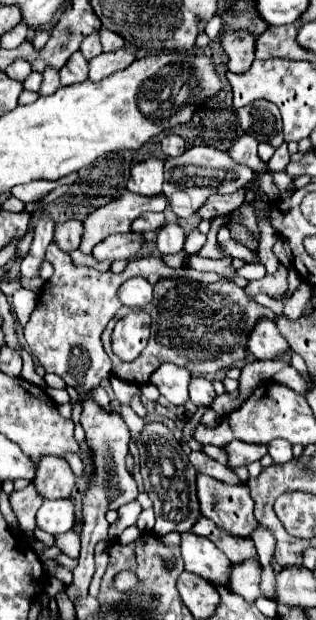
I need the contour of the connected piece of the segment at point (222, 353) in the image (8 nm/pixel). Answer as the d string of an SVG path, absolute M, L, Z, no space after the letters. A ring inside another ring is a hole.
M162 279L154 285L154 299L144 307L144 313L152 317L152 333L142 355L130 363L120 361L110 347L106 347L112 359L112 373L128 383L148 383L150 373L164 361L188 369L192 375L208 375L222 367L234 365L246 357L246 337L258 317L272 319L274 313L248 299L246 293L234 283L202 285L186 279ZM232 321L236 321L232 325ZM202 353L202 359L200 359Z

